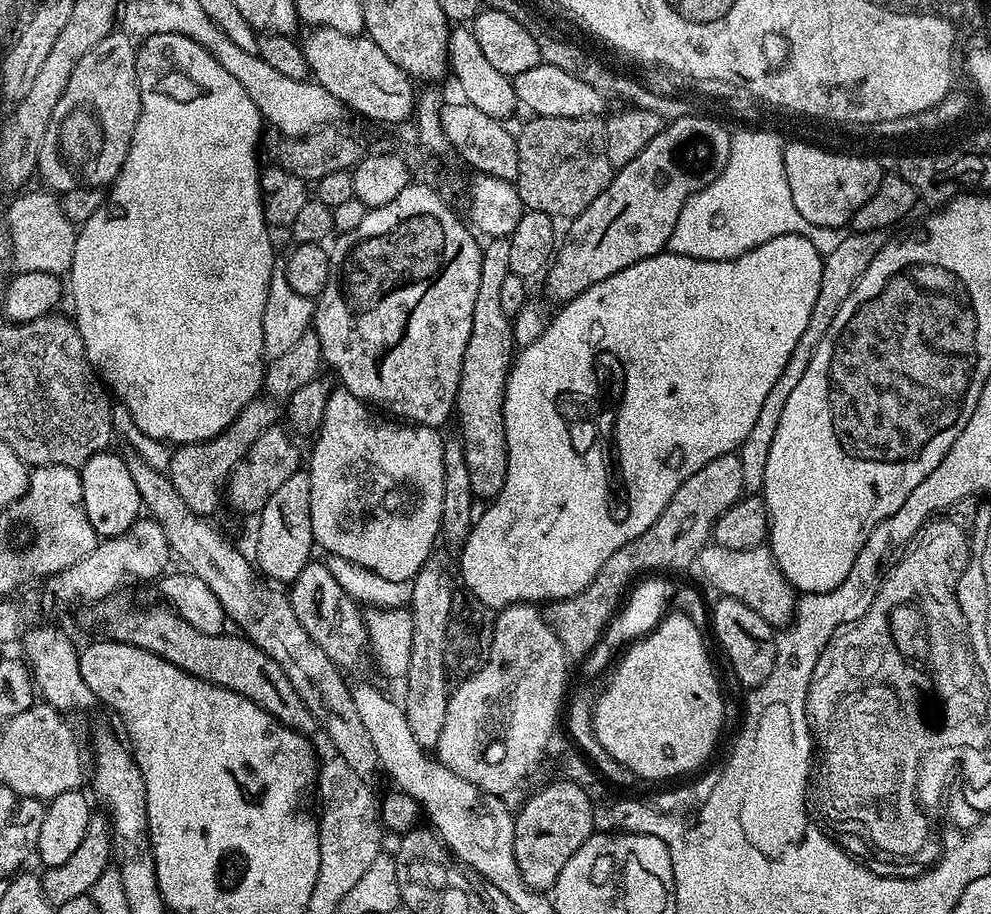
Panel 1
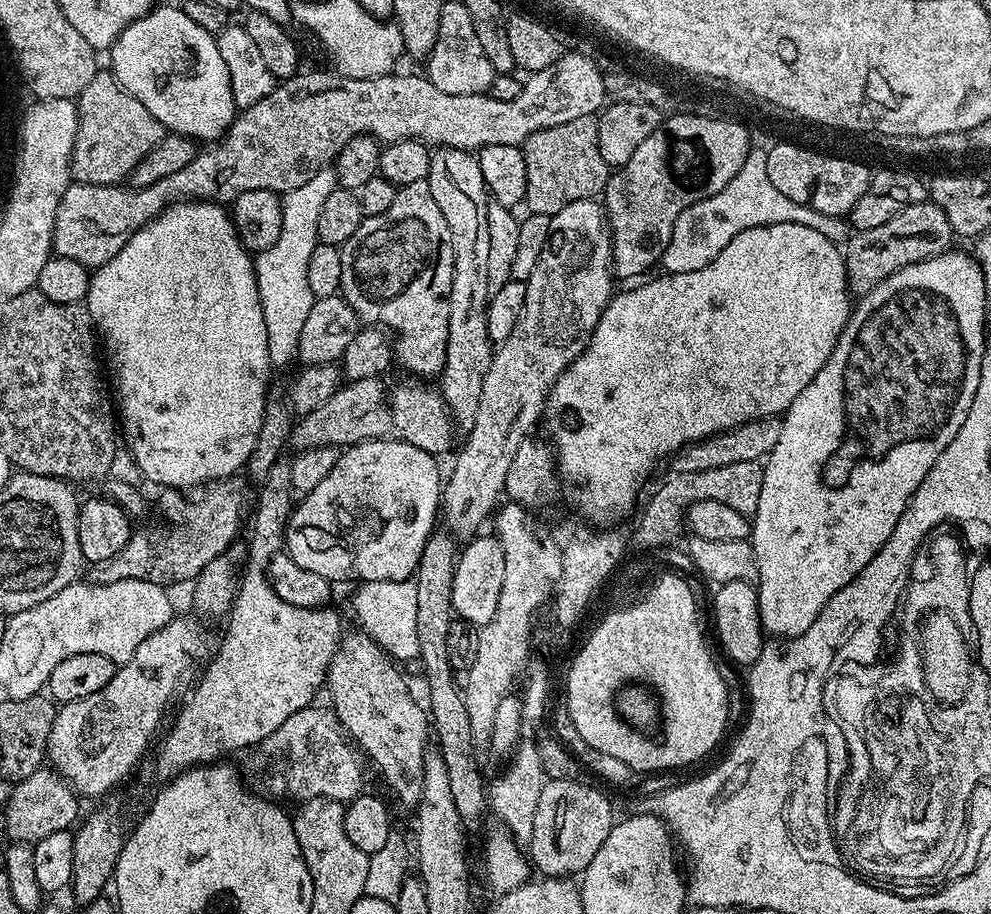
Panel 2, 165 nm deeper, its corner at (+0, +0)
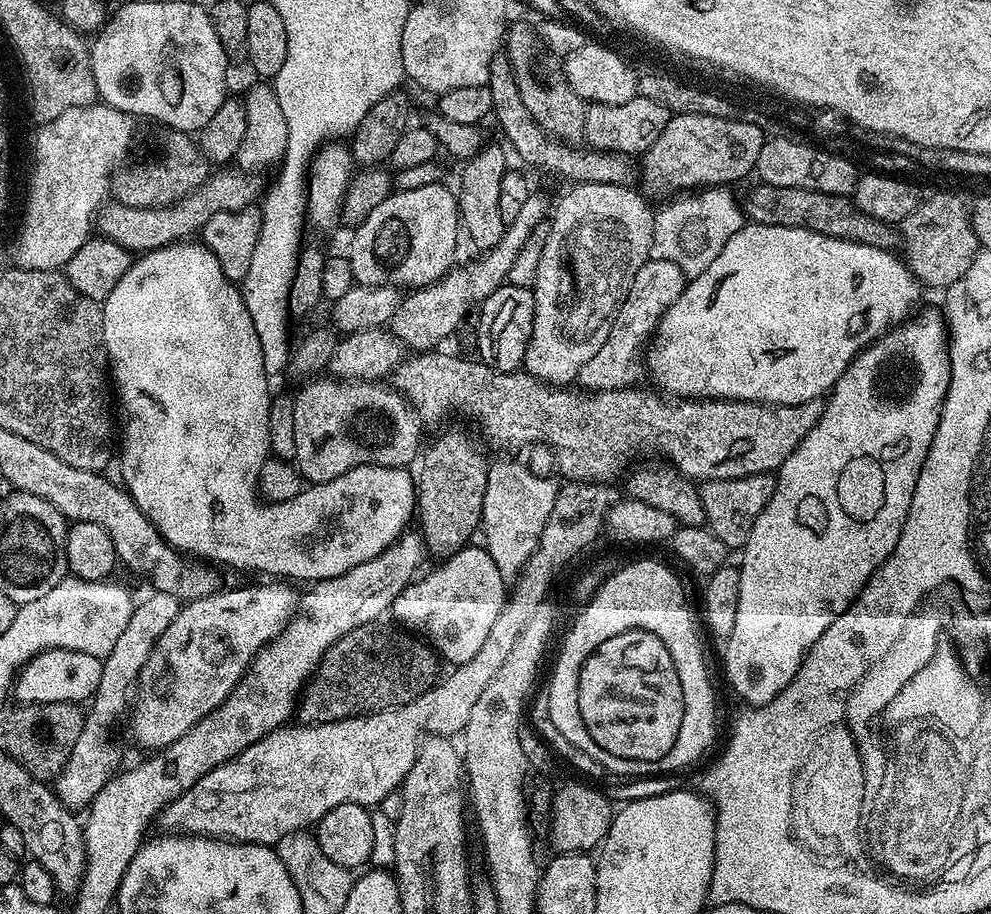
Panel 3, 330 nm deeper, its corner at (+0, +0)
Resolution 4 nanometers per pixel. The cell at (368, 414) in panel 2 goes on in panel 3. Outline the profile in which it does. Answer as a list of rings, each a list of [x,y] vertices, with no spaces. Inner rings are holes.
[[[433,350],[430,352],[418,352],[401,359],[400,365],[397,366],[395,372],[391,373],[390,384],[395,388],[405,400],[408,401],[417,416],[420,417],[421,425],[440,424],[447,418],[451,412],[461,412],[468,420],[473,420],[480,427],[480,432],[497,448],[497,453],[512,454],[515,448],[520,448],[523,444],[532,444],[537,440],[540,444],[553,444],[556,447],[556,464],[560,467],[560,472],[565,481],[580,481],[588,484],[605,484],[615,482],[620,476],[625,475],[626,469],[633,463],[631,462],[635,456],[642,452],[657,452],[661,456],[661,461],[667,462],[671,467],[680,471],[681,474],[687,476],[693,482],[703,482],[706,480],[729,480],[730,478],[746,478],[750,474],[769,474],[775,473],[782,466],[782,462],[786,462],[786,458],[790,458],[790,454],[794,454],[794,450],[798,450],[798,446],[806,438],[806,434],[810,434],[810,430],[814,430],[814,426],[818,422],[818,418],[824,412],[825,401],[823,399],[811,400],[810,402],[802,402],[794,406],[782,406],[781,404],[750,404],[746,400],[698,400],[695,398],[665,398],[663,395],[657,394],[655,391],[643,392],[640,386],[629,386],[627,388],[605,388],[603,390],[577,390],[572,386],[553,386],[544,383],[542,380],[536,380],[531,374],[523,370],[514,372],[496,372],[490,366],[480,363],[479,359],[463,360],[460,356],[451,356],[445,350]]]

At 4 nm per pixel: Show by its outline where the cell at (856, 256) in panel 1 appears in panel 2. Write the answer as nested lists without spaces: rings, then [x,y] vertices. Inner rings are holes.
[[[931,202],[906,206],[902,214],[894,214],[890,222],[882,222],[882,226],[874,226],[874,230],[853,231],[842,248],[849,293],[856,298],[864,296],[874,290],[878,282],[902,270],[902,266],[949,251],[953,247],[952,240],[954,233],[946,214]]]

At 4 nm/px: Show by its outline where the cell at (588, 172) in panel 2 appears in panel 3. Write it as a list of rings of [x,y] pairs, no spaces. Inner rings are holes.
[[[524,24],[513,28],[511,25],[506,32],[506,55],[512,63],[514,80],[518,82],[518,94],[522,94],[522,102],[526,110],[530,110],[534,122],[554,140],[579,141],[584,135],[586,101],[570,90],[561,57],[546,47],[539,31],[532,29],[531,32]]]

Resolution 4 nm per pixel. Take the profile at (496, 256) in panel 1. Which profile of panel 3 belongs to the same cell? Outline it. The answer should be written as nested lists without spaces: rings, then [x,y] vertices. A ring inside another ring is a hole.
[[[485,143],[479,152],[463,165],[464,173],[460,176],[458,187],[458,207],[463,235],[481,253],[489,252],[502,238],[506,227],[502,218],[502,210],[498,210],[498,194],[502,191],[502,178],[509,171],[510,164],[504,157],[505,149],[496,144]],[[504,151],[504,152],[503,152]]]

